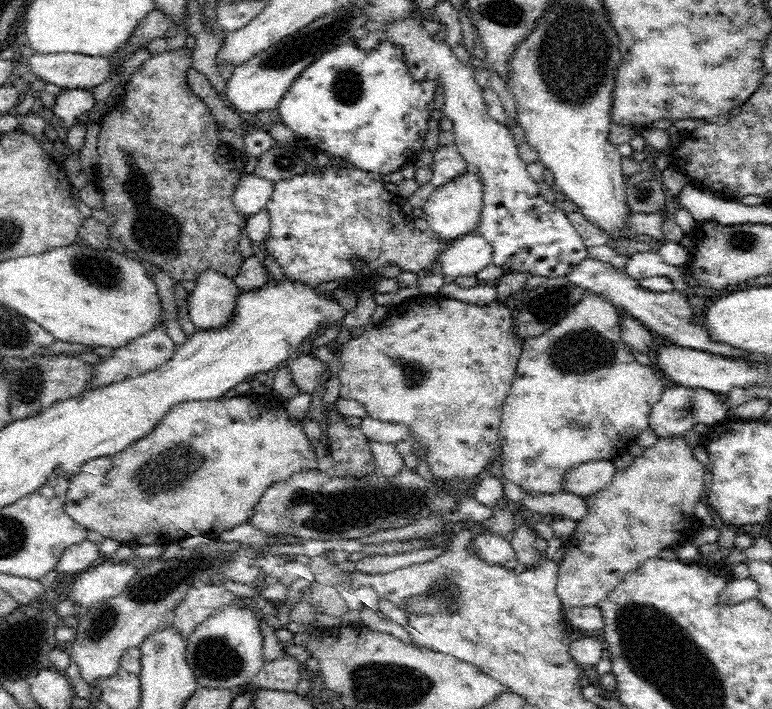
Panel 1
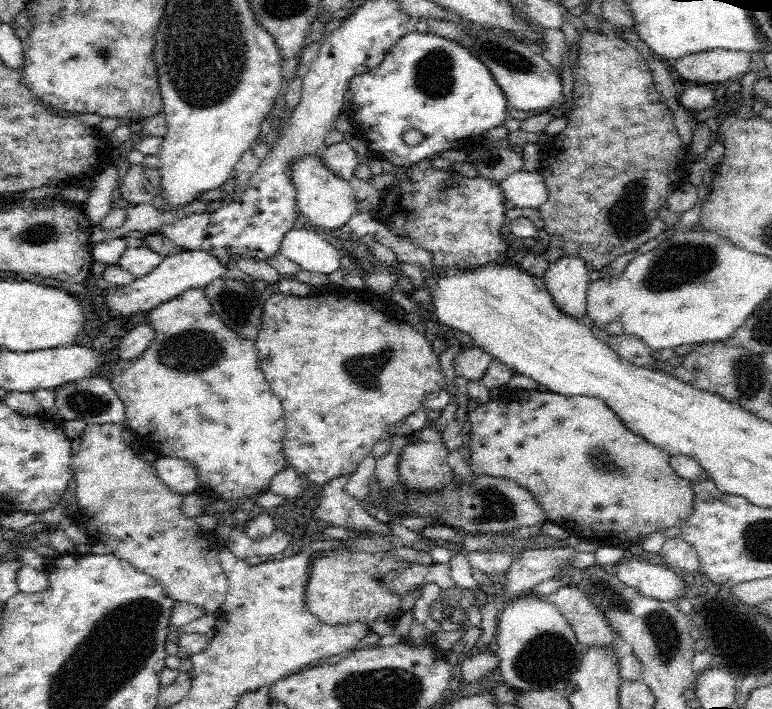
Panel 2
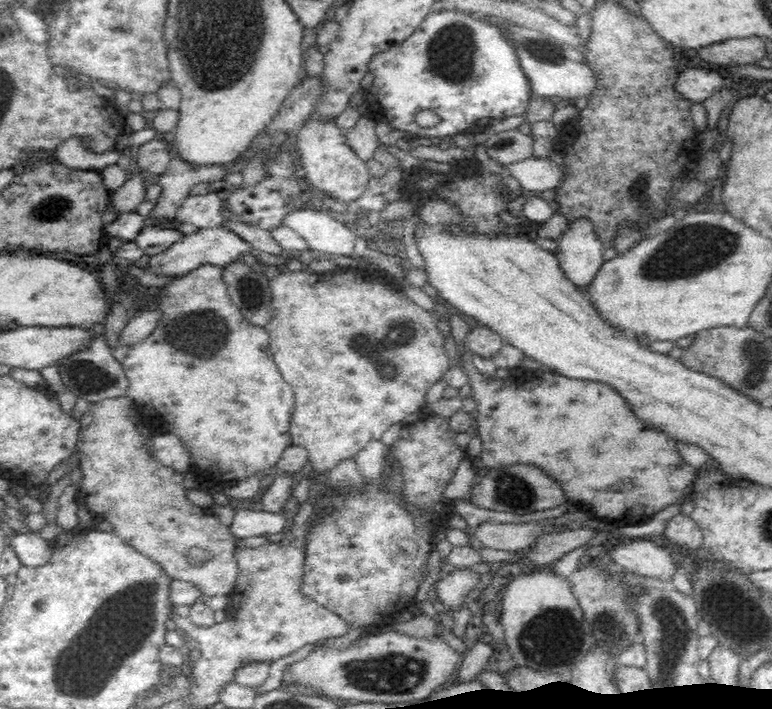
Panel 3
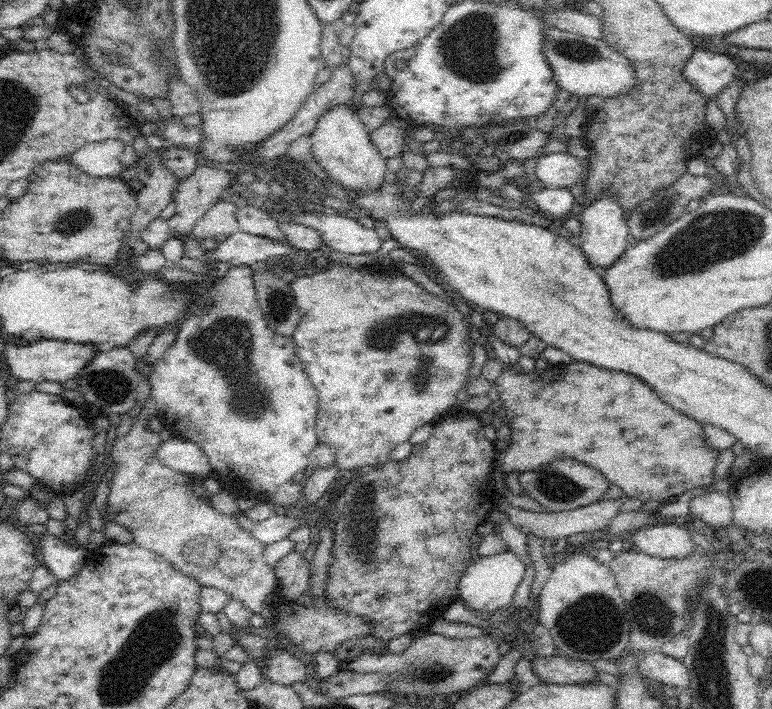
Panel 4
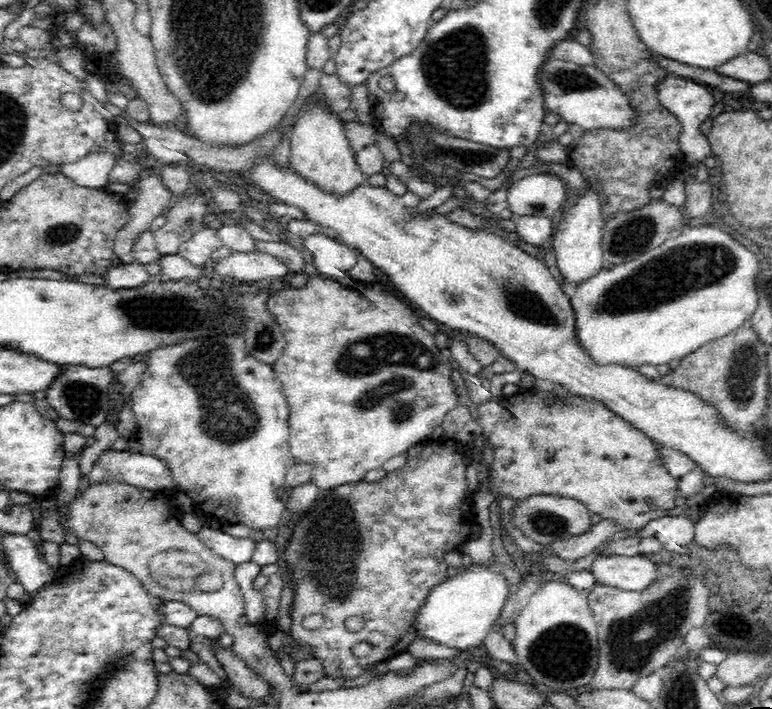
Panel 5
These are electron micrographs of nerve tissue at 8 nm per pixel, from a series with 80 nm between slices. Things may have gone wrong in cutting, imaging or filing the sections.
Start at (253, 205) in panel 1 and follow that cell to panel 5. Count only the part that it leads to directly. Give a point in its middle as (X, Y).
(543, 195)

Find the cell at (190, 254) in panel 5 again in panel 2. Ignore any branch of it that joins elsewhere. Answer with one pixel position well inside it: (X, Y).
(189, 234)

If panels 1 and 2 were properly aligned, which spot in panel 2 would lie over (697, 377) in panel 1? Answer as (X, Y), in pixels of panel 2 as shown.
(82, 373)

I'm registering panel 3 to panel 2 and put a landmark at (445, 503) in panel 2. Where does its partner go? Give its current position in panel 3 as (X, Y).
(453, 485)

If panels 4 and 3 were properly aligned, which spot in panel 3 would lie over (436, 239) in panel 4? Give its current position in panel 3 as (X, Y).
(413, 242)

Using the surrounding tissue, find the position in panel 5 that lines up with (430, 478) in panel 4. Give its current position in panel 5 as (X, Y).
(407, 505)

